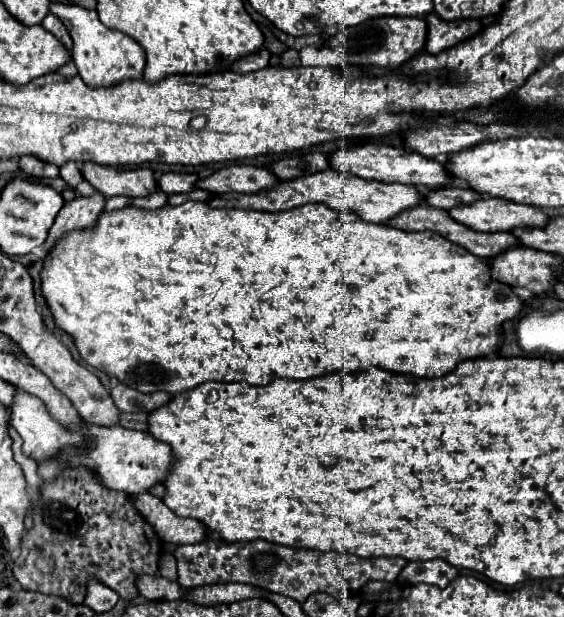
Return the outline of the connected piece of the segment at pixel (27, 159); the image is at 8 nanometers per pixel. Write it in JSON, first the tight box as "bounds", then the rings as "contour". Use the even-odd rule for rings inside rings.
{"bounds":[20,156,44,178],"contour":[[[22,156],[20,158],[20,168],[28,178],[44,178],[44,164],[40,160],[36,160],[34,156]]]}

